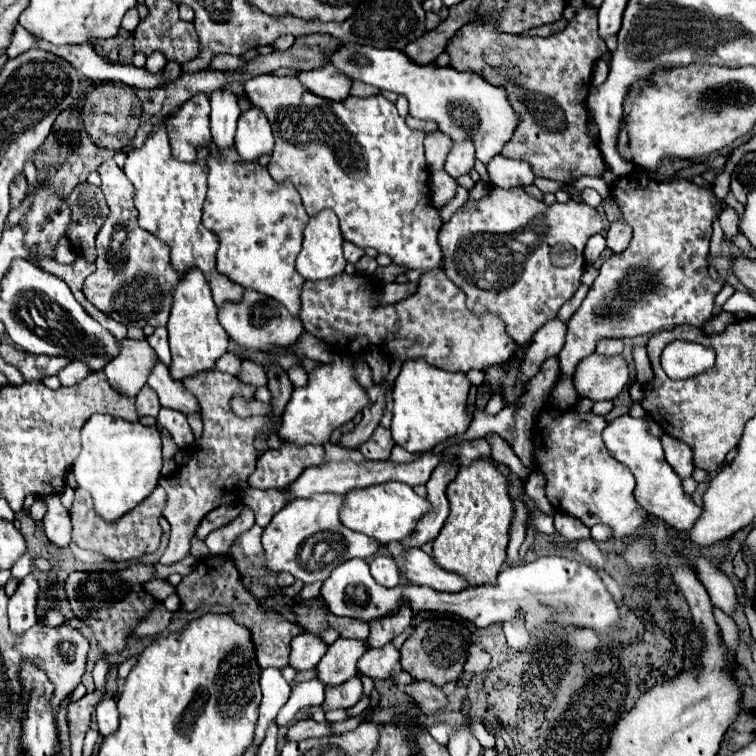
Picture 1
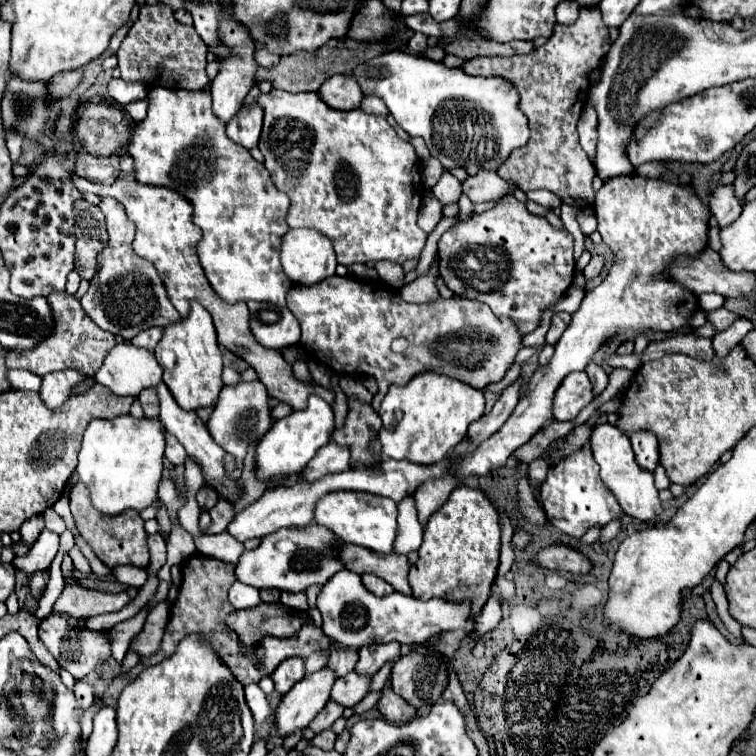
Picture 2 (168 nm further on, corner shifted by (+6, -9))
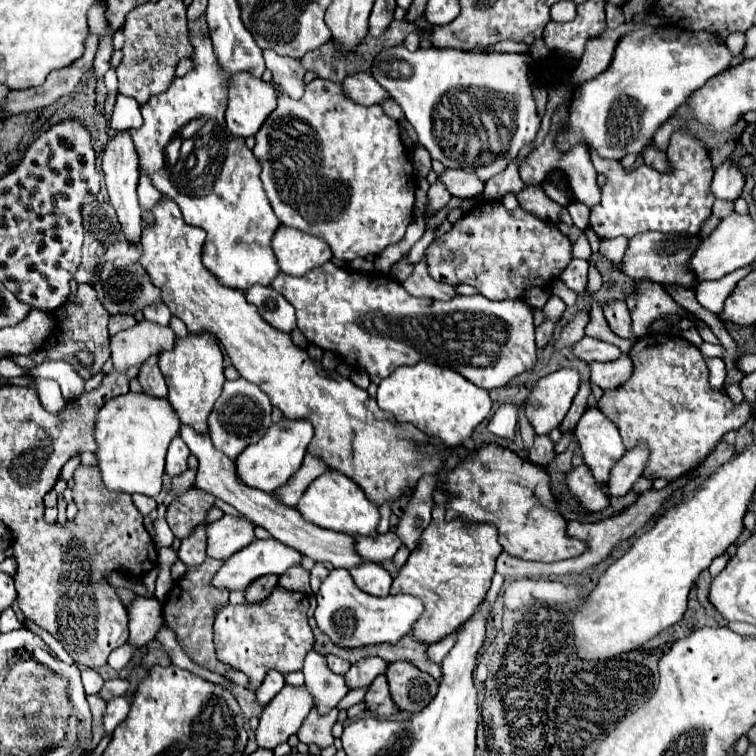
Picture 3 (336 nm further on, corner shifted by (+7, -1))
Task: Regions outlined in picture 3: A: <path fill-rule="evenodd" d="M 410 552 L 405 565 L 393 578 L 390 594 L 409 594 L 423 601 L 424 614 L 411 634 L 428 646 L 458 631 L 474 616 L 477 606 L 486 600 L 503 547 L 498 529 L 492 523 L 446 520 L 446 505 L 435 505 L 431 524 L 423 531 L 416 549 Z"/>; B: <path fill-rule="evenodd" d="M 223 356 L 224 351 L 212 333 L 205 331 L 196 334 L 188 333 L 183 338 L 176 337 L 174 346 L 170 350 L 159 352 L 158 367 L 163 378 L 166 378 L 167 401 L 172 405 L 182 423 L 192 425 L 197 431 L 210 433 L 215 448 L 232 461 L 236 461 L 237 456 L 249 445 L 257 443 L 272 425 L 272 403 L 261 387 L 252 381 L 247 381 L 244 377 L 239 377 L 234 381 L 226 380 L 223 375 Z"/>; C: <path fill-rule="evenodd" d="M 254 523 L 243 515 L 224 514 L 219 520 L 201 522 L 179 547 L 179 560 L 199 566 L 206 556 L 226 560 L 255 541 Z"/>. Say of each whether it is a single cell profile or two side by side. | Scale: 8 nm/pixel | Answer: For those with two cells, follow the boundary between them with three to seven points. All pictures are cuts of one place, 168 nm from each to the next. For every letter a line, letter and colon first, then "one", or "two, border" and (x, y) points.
A: one
B: two, border (225, 379), (222, 384), (222, 390), (206, 418), (208, 431)
C: two, border (208, 523), (205, 528), (205, 552), (207, 555)

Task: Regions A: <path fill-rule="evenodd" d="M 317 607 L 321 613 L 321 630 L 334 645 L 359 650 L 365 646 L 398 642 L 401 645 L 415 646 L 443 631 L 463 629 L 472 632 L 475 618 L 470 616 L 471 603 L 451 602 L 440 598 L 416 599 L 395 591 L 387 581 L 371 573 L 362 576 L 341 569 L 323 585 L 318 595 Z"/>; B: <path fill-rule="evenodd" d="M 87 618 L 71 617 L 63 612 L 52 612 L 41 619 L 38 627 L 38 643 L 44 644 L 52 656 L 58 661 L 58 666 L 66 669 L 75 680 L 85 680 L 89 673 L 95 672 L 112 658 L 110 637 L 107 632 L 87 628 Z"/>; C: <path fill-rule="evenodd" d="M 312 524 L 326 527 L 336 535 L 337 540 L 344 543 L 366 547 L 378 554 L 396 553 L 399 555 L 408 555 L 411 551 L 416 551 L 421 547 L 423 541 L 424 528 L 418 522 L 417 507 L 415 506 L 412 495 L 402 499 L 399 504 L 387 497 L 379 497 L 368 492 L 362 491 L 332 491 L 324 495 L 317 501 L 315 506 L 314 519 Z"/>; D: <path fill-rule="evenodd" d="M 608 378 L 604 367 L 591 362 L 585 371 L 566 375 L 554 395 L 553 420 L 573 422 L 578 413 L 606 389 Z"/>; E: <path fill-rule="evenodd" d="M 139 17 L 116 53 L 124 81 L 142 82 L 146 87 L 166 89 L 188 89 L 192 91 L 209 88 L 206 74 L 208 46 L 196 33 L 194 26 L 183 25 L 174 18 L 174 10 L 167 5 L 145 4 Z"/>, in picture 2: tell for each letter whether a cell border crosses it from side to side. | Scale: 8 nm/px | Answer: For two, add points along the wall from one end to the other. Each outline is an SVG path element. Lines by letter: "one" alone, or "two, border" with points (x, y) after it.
A: two, border (361, 576), (361, 582), (378, 596), (384, 596), (394, 591)
B: one
C: two, border (397, 504), (396, 534), (392, 544), (393, 551)
D: two, border (585, 371), (592, 383), (592, 395), (594, 397)
E: one

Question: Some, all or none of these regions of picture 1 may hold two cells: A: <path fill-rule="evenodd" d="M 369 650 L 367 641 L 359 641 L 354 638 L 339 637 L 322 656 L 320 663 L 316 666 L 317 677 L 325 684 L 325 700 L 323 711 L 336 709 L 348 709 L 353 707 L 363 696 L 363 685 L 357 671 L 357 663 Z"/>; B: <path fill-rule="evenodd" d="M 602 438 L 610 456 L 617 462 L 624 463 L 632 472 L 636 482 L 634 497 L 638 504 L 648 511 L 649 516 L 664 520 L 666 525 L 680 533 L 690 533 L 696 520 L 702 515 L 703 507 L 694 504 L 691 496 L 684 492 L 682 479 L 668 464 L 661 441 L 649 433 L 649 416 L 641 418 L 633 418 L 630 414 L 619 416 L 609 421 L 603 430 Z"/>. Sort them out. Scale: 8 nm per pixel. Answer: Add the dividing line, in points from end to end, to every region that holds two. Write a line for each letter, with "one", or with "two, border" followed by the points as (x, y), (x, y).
A: two, border (357, 674), (346, 681), (325, 686)
B: one

